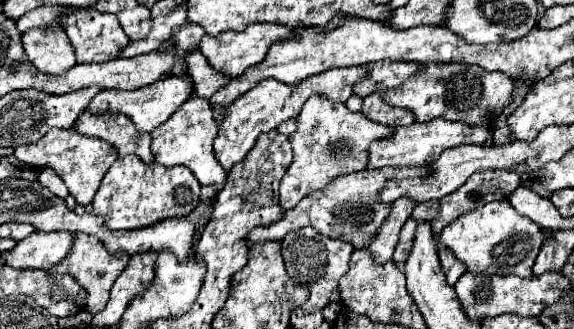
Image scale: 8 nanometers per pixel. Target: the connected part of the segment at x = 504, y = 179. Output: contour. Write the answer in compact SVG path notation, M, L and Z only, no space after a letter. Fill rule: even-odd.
M491 169L471 175L455 193L441 199L441 217L433 221L435 239L439 241L439 231L459 215L479 209L495 199L507 199L509 193L519 185L519 175L507 169Z

